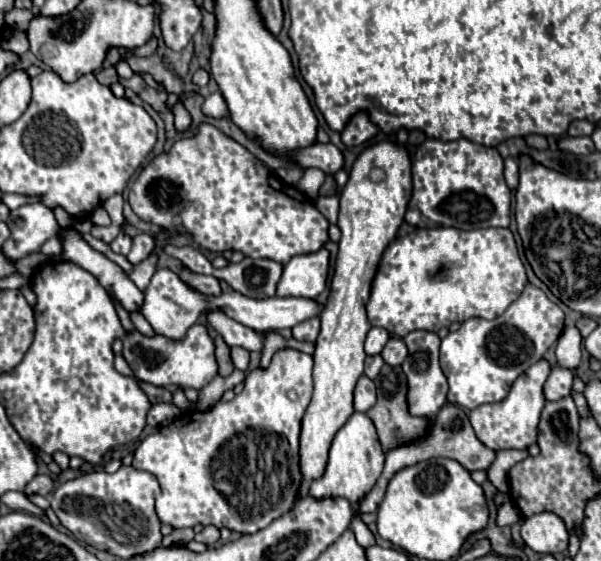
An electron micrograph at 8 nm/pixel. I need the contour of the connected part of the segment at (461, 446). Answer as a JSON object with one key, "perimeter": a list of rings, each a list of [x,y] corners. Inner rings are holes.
{"perimeter":[[[447,403],[447,405],[435,415],[435,425],[429,429],[429,433],[427,433],[421,441],[411,443],[411,445],[399,445],[399,447],[395,447],[395,449],[391,449],[391,451],[387,453],[385,469],[383,469],[381,477],[377,479],[375,487],[359,501],[357,513],[363,515],[363,513],[373,513],[373,511],[377,511],[377,505],[381,503],[381,499],[383,499],[383,495],[385,495],[385,489],[387,489],[387,483],[391,481],[391,477],[393,477],[397,471],[401,471],[401,469],[405,469],[405,467],[409,467],[409,465],[415,465],[415,463],[419,463],[419,461],[431,459],[431,457],[449,457],[449,459],[459,461],[459,463],[461,463],[465,469],[469,469],[469,471],[477,471],[477,469],[487,471],[487,469],[491,467],[493,459],[495,459],[495,451],[489,449],[489,447],[485,447],[485,445],[477,439],[477,435],[473,433],[471,423],[469,423],[469,419],[467,419],[467,415],[463,413],[463,409],[457,407],[457,405],[449,405],[449,403]]]}

